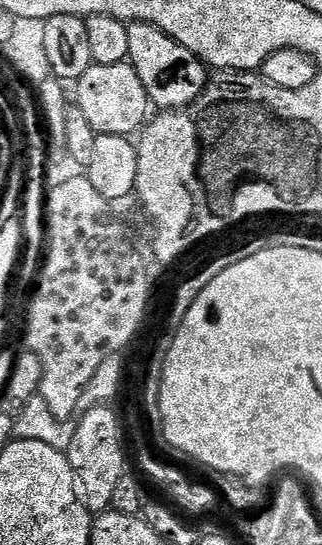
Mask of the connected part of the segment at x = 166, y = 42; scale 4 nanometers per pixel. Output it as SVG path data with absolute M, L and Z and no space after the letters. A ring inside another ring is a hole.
M129 23L129 53L131 67L141 77L141 85L145 85L145 93L152 104L159 109L187 107L203 96L203 90L209 82L209 68L198 55L185 45L173 41L173 37L157 29L152 23Z

